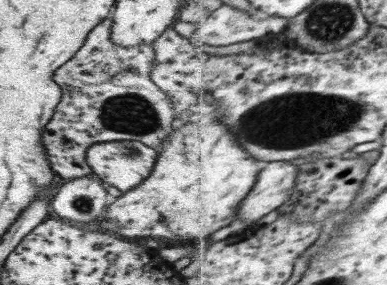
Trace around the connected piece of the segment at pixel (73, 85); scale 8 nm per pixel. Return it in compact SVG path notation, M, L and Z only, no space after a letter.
M106 17L100 21L87 35L82 43L82 46L66 61L60 68L57 68L52 74L52 80L60 87L61 97L58 104L55 106L54 112L50 120L44 125L41 132L41 145L43 146L44 154L48 159L50 169L60 176L60 180L70 180L92 175L90 167L85 163L85 152L88 146L97 142L110 142L119 140L135 140L153 148L156 153L162 150L163 142L173 132L173 123L175 120L175 111L172 110L172 103L168 102L168 95L150 80L149 73L153 67L154 51L151 44L121 47L114 45L110 38L111 20Z

